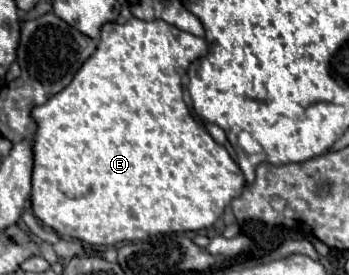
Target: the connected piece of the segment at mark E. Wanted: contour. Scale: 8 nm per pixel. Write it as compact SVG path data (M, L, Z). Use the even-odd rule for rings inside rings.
M129 19L127 23L105 23L101 27L101 41L95 49L95 53L81 65L81 69L75 73L73 81L53 95L47 103L41 107L35 107L31 111L31 117L37 123L37 131L33 137L33 191L31 191L31 209L33 215L47 227L55 229L55 232L63 240L78 240L93 247L111 247L123 242L135 242L151 235L163 235L163 233L181 233L181 231L199 231L211 227L223 213L223 209L241 195L245 177L239 169L239 165L229 157L227 149L223 145L217 145L213 137L191 117L189 107L183 99L183 83L181 77L187 71L189 63L197 59L197 55L205 55L205 39L195 37L191 33L185 33L161 19L157 21L141 21L141 19Z

